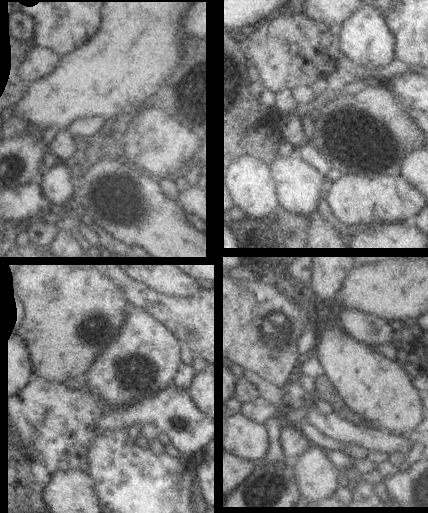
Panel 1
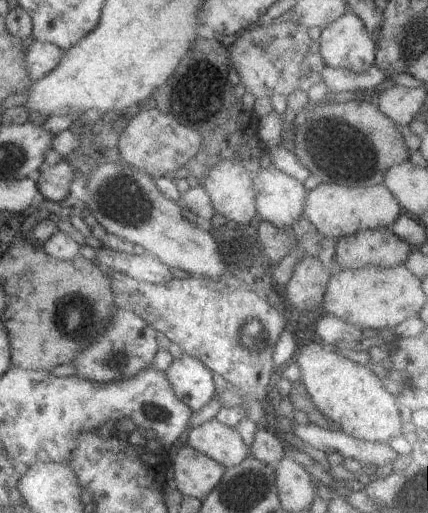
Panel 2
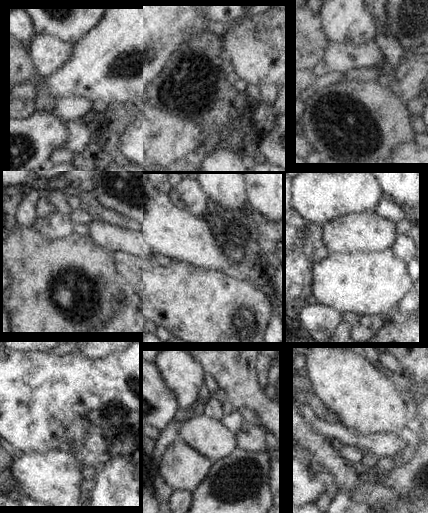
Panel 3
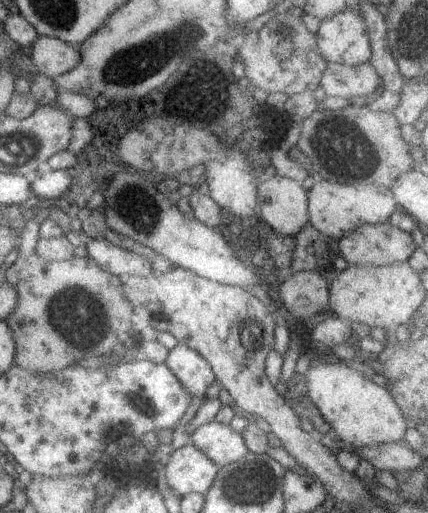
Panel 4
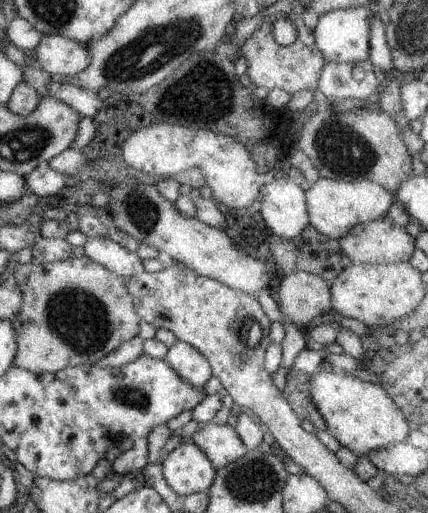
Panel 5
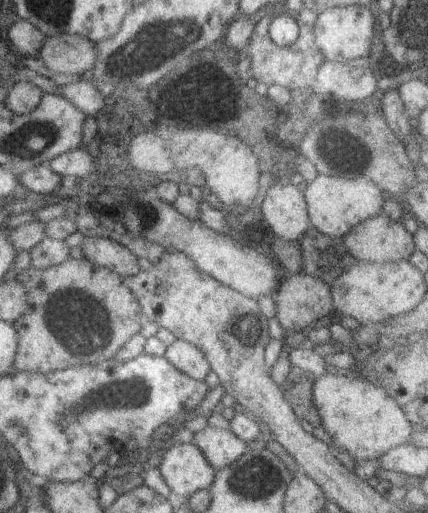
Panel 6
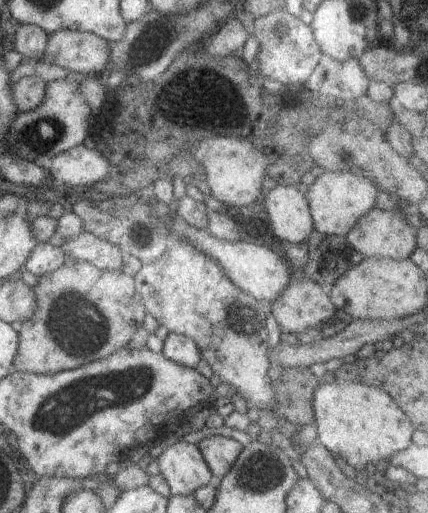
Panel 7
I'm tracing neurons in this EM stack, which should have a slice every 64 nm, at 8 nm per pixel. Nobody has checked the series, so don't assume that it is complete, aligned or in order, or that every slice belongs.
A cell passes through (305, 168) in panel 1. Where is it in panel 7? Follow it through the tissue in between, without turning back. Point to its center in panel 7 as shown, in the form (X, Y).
(289, 213)

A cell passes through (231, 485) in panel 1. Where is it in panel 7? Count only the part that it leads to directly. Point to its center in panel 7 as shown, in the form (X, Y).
(182, 464)

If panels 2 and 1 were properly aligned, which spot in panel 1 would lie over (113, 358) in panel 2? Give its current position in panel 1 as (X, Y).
(135, 368)

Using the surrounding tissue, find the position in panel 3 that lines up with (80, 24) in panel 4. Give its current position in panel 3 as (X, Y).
(81, 21)

